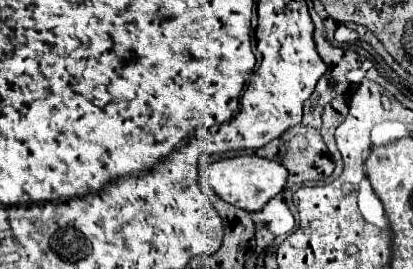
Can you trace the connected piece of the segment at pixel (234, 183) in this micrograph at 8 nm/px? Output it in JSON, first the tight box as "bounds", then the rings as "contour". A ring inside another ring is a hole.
{"bounds":[207,155,289,211],"contour":[[[237,155],[237,157],[213,161],[207,169],[207,177],[209,177],[213,191],[223,201],[227,201],[239,209],[245,209],[245,211],[259,211],[259,209],[263,209],[265,203],[269,203],[269,199],[273,199],[277,193],[283,191],[283,185],[287,181],[289,173],[277,161],[265,159],[265,157]]]}

